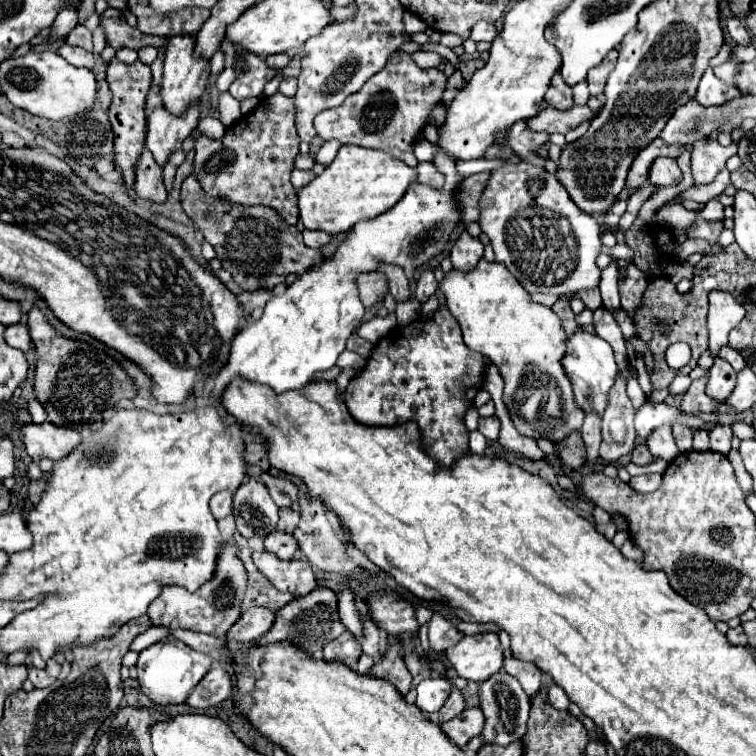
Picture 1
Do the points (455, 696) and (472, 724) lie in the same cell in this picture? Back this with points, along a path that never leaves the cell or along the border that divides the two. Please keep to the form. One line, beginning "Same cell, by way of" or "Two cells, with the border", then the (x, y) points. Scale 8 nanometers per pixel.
Two cells, with the border (442, 722), (455, 719), (458, 715), (461, 715), (462, 711), (464, 711), (465, 709)

